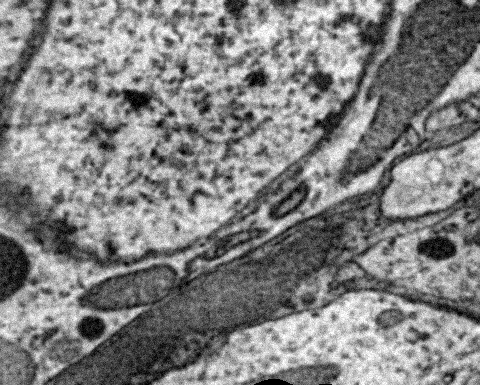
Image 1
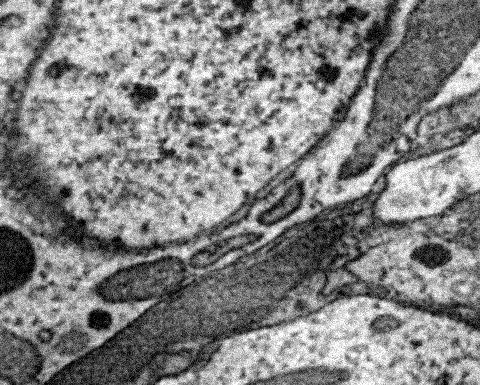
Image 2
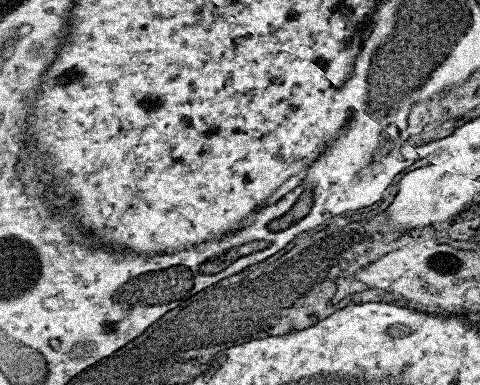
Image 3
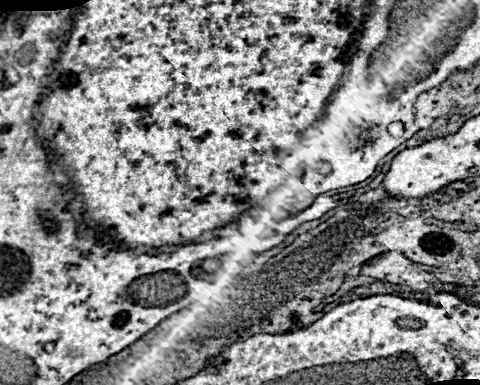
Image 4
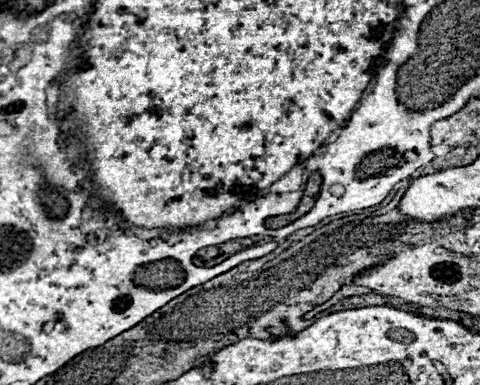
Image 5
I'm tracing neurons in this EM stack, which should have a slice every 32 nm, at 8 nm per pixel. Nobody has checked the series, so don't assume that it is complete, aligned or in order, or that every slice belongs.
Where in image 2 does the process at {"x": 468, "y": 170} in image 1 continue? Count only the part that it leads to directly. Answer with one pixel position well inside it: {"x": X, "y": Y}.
{"x": 426, "y": 187}

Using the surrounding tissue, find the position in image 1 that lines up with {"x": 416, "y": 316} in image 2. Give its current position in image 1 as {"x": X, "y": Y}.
{"x": 424, "y": 309}

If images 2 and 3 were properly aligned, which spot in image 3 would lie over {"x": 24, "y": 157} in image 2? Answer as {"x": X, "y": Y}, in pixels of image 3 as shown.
{"x": 34, "y": 165}

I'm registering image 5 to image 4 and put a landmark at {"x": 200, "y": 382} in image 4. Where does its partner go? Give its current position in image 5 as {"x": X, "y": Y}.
{"x": 186, "y": 382}

